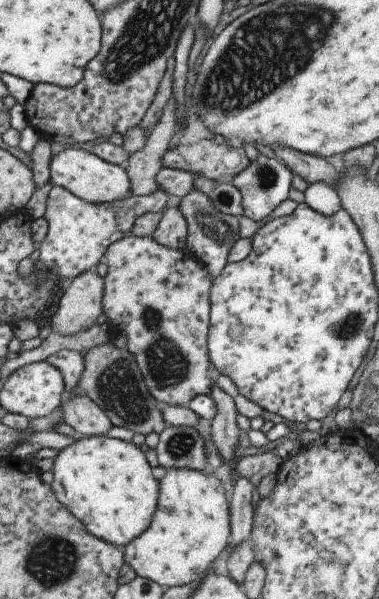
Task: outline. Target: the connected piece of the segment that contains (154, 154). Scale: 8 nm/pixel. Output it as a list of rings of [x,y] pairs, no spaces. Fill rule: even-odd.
[[[170,96],[160,121],[150,129],[150,135],[145,139],[142,149],[132,153],[124,167],[130,183],[130,193],[134,196],[152,195],[156,191],[154,175],[162,166],[162,155],[177,128],[176,99]]]

